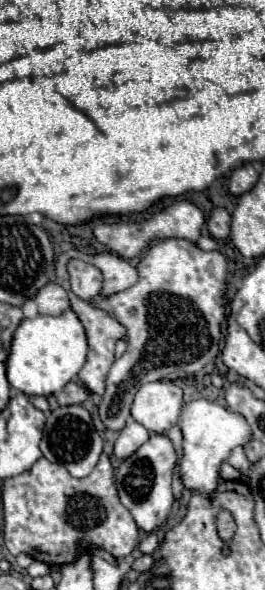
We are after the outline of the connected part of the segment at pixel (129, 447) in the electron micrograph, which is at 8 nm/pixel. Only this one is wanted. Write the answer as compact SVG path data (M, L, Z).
M129 421L121 431L119 431L119 437L113 445L113 453L117 459L127 459L131 457L143 443L147 443L149 439L149 431L139 425L137 421Z

